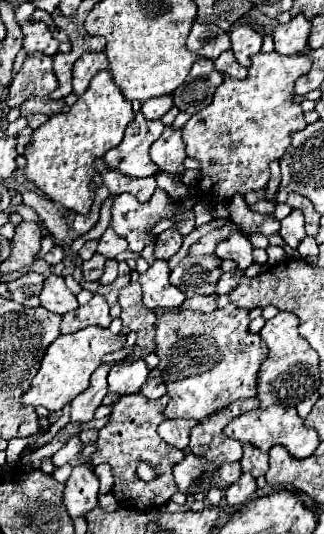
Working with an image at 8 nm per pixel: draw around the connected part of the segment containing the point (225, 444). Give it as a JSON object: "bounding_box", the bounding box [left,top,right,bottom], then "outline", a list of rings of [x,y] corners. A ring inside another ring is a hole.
{"bounding_box":[190,399,258,467],"outline":[[[244,399],[244,401],[236,401],[230,407],[226,407],[224,411],[216,413],[214,417],[208,417],[204,421],[200,421],[192,431],[190,431],[190,451],[194,455],[198,455],[198,459],[202,461],[212,461],[218,467],[232,463],[232,461],[240,461],[242,457],[242,443],[238,443],[236,439],[230,439],[224,435],[224,427],[238,415],[256,409],[258,407],[258,399]]]}

